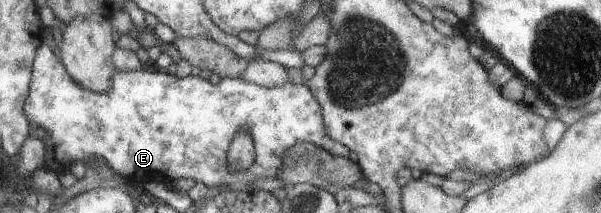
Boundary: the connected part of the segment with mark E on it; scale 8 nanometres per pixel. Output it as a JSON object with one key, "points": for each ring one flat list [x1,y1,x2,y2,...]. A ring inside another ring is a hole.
{"points":[[44,42,36,48,31,68,32,79,28,85,23,112,30,125,41,127,45,131,42,141,46,155,42,168,61,169,61,172,66,172,72,162,81,161,85,165,87,158,94,155,127,183,139,185,145,181,158,180,170,185,172,180,194,179,206,185,206,188,222,185,227,194,231,194,245,191,248,183,256,177,274,178,282,155,297,142,322,147,324,151,337,157,351,157,351,152,344,145,329,139,324,133,318,101,304,84,292,85,287,82,264,88,236,78,222,78,219,83,212,85,210,81,198,76,178,78,161,70,147,71,138,68,122,71,113,68,108,87,102,93,94,93,80,87,68,77,60,59],[240,127,244,127,252,138,254,161,244,171,228,172,228,147]]}

